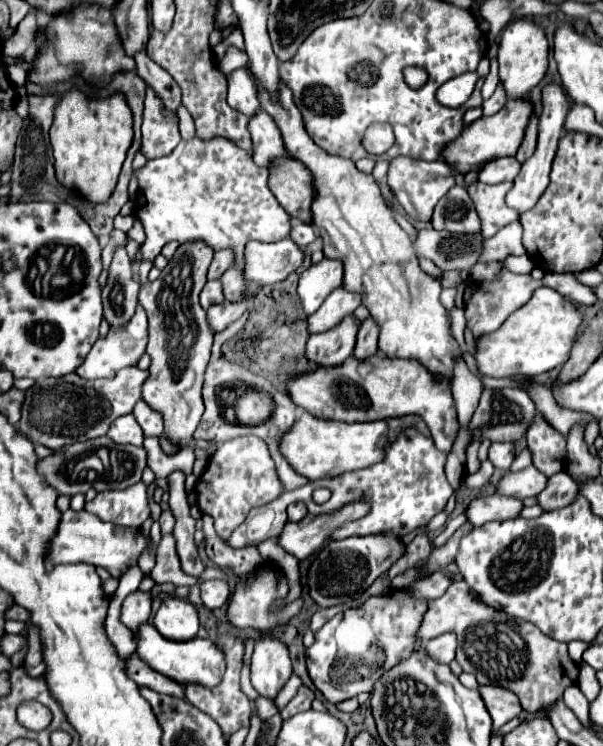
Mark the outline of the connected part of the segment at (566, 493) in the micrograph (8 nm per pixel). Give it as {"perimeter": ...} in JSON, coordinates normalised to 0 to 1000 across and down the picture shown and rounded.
{"perimeter":[[[930,633],[910,641],[907,654],[891,668],[894,668],[894,678],[904,686],[910,686],[910,684],[944,678],[954,665],[957,665],[957,646],[940,633]]]}

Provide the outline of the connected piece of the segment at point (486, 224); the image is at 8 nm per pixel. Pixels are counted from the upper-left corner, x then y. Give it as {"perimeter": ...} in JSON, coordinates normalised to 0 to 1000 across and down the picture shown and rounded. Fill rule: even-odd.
{"perimeter":[[[788,244],[774,255],[788,271],[791,287],[798,292],[801,303],[801,319],[821,316],[834,303],[857,298],[861,287],[851,284],[837,273],[837,260],[847,255],[851,244],[831,244],[831,247],[801,247]]]}

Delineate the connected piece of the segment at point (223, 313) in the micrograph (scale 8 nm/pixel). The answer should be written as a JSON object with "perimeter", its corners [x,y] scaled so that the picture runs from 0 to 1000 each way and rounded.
{"perimeter":[[[376,405],[373,408],[360,408],[350,410],[343,416],[343,426],[347,426],[347,437],[353,445],[367,445],[373,442],[383,432],[390,432],[403,418],[410,416],[410,405]]]}

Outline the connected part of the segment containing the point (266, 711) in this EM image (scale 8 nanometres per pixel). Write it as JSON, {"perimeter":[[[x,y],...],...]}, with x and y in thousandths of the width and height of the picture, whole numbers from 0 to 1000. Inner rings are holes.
{"perimeter":[[[433,933],[420,941],[420,946],[423,946],[423,952],[426,952],[426,957],[430,957],[430,962],[433,962],[436,968],[446,965],[449,960],[456,960],[456,957],[463,954],[463,949],[456,946],[453,938],[446,938],[446,936],[433,936]]]}

